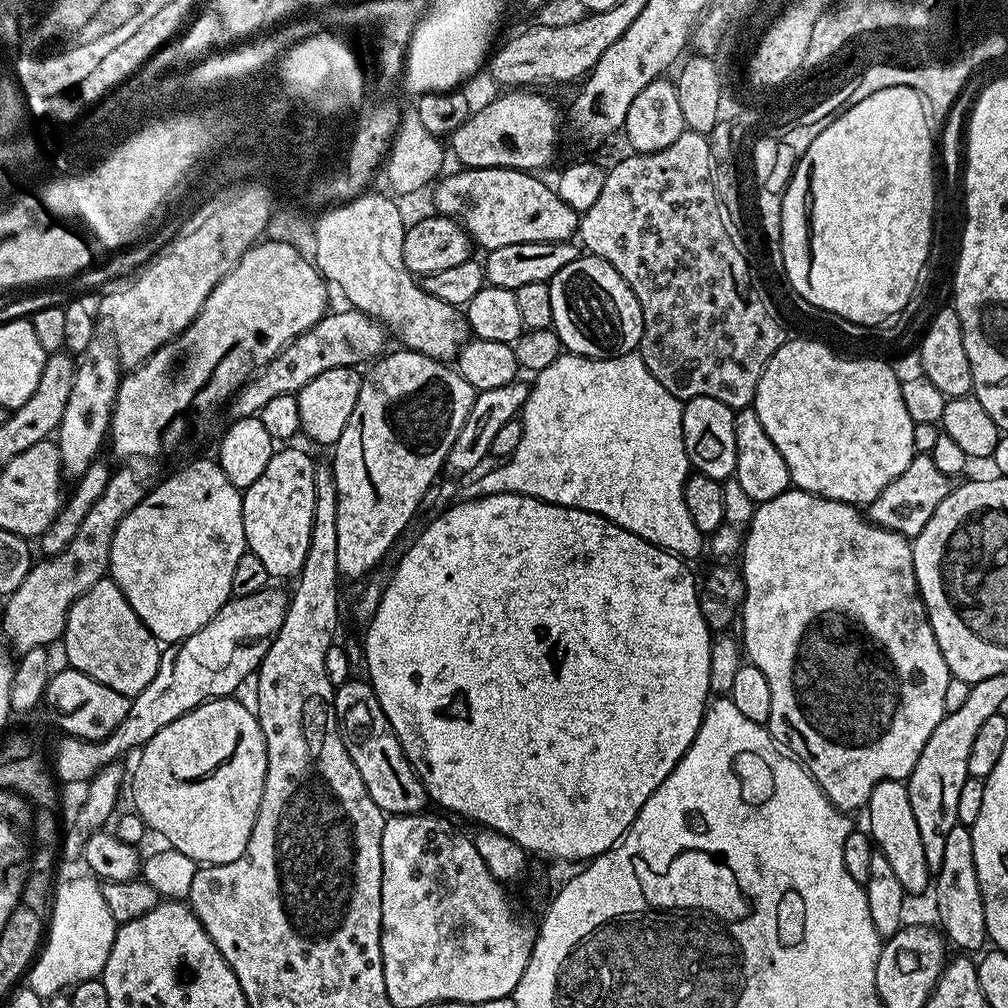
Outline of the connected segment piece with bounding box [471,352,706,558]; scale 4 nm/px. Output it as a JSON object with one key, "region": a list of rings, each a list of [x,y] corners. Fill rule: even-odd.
{"region":[[[636,352],[592,360],[588,356],[562,354],[546,370],[535,373],[522,409],[524,433],[518,450],[493,472],[481,471],[472,484],[473,497],[499,492],[533,496],[581,508],[606,517],[618,527],[638,534],[646,542],[673,552],[678,557],[696,556],[706,548],[705,537],[694,526],[686,510],[684,483],[690,475],[686,442],[682,434],[684,404],[646,370],[646,362]]]}

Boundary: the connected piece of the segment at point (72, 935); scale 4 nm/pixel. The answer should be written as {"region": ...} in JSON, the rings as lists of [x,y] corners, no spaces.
{"region":[[[83,875],[55,885],[46,939],[26,973],[27,987],[42,998],[63,993],[84,980],[97,979],[103,973],[106,958],[110,958],[118,925],[110,906],[106,906],[101,881]]]}

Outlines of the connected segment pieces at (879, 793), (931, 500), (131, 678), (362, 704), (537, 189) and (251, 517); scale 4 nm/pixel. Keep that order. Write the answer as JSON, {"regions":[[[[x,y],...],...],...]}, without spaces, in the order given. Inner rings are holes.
{"regions":[[[[883,780],[874,786],[866,805],[868,812],[867,831],[872,843],[886,856],[894,870],[894,878],[902,882],[902,890],[909,897],[919,892],[929,891],[930,873],[926,862],[926,850],[922,846],[922,834],[918,834],[918,822],[914,819],[914,809],[910,807],[908,785],[903,780]]],[[[917,454],[910,466],[906,466],[906,470],[902,470],[902,474],[898,474],[898,478],[894,478],[894,482],[890,482],[890,486],[886,486],[886,490],[882,490],[882,494],[867,505],[866,515],[880,528],[915,538],[926,522],[930,522],[934,510],[938,510],[941,502],[951,494],[953,487],[953,477],[942,474],[938,466],[934,466],[931,455]]],[[[111,578],[94,582],[86,594],[76,599],[68,611],[63,644],[71,667],[129,698],[146,690],[154,674],[158,674],[162,645],[150,634],[138,614],[134,614],[130,602],[126,602],[122,590]]],[[[350,678],[339,685],[332,703],[336,711],[336,725],[340,728],[340,737],[350,754],[350,762],[358,766],[358,774],[362,774],[362,782],[366,782],[370,798],[374,798],[374,802],[388,816],[409,816],[425,811],[429,799],[423,782],[412,771],[412,763],[406,758],[398,738],[392,732],[371,684],[367,679],[356,679]]],[[[464,168],[459,171],[453,176],[445,175],[431,189],[435,211],[457,220],[484,250],[514,246],[518,242],[572,240],[577,235],[580,216],[562,202],[555,187],[548,185],[547,188],[536,177],[539,175],[518,168]]],[[[284,446],[281,450],[273,451],[270,463],[266,466],[266,471],[258,477],[258,482],[254,482],[254,486],[243,489],[242,492],[242,526],[244,527],[244,542],[247,551],[258,554],[258,558],[266,565],[269,577],[276,576],[292,576],[291,578],[299,577],[302,566],[306,562],[306,554],[310,550],[310,534],[312,533],[312,523],[314,522],[314,470],[316,464],[311,460],[306,453],[300,448],[288,448],[292,446]]]]}

